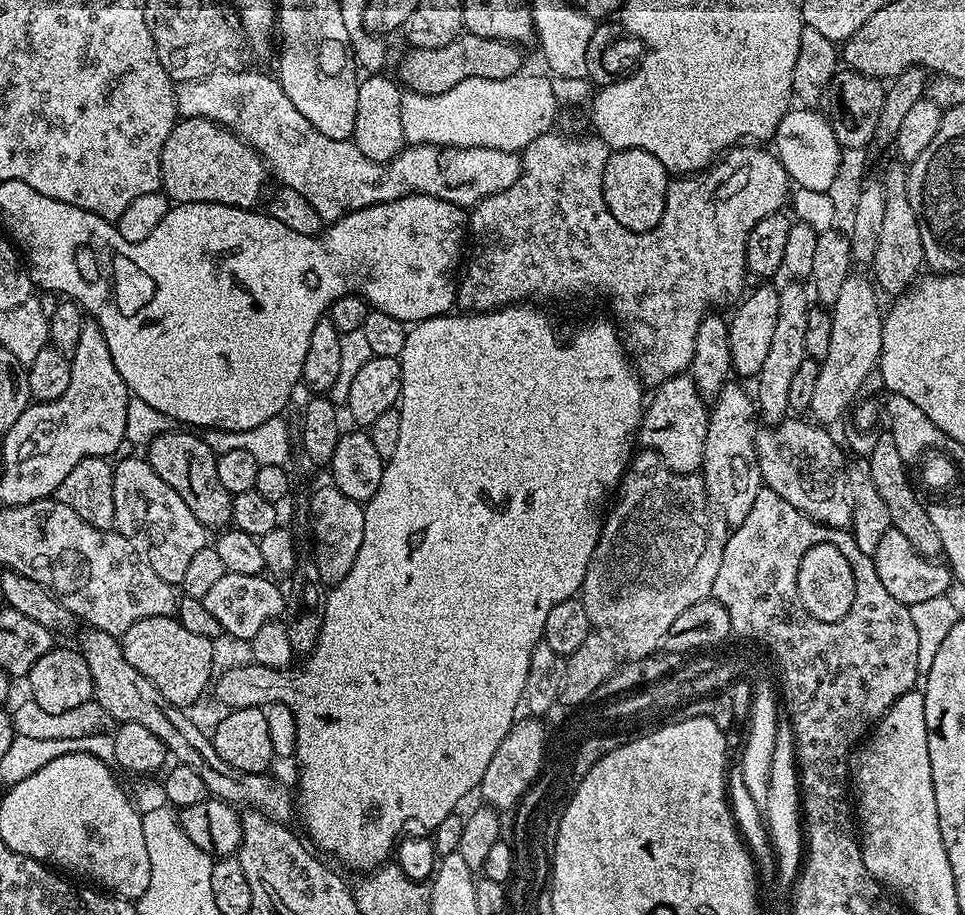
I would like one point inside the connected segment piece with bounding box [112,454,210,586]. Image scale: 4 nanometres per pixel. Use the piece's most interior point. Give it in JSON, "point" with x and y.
{"point":[162,529]}

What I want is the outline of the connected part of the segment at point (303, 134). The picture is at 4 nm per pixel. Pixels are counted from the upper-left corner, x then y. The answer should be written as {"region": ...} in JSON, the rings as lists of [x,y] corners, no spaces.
{"region":[[[249,70],[215,72],[206,78],[177,83],[176,111],[183,119],[206,118],[210,122],[220,124],[223,128],[228,128],[234,135],[243,138],[243,140],[262,157],[269,173],[271,173],[273,177],[277,176],[277,178],[280,179],[279,183],[283,185],[283,187],[298,190],[298,194],[302,194],[302,198],[306,198],[306,202],[310,202],[310,206],[314,206],[314,210],[318,210],[321,221],[335,222],[341,220],[342,217],[351,212],[362,210],[366,206],[374,206],[382,202],[394,202],[395,200],[400,200],[403,196],[413,196],[414,194],[426,194],[430,198],[442,198],[446,202],[457,204],[459,208],[468,210],[478,202],[482,202],[502,190],[506,190],[506,186],[514,186],[514,182],[518,182],[518,178],[520,177],[520,157],[517,153],[507,152],[501,148],[438,148],[435,144],[414,144],[405,147],[404,151],[400,152],[394,159],[387,160],[384,164],[382,162],[374,162],[370,158],[366,158],[366,154],[362,154],[362,150],[358,150],[358,146],[353,144],[351,140],[326,138],[326,134],[318,134],[318,130],[314,130],[314,126],[310,126],[310,122],[306,122],[306,118],[302,118],[302,114],[294,106],[294,102],[290,102],[290,98],[286,98],[286,94],[282,90],[279,79],[277,79],[275,75],[267,76],[264,72],[248,71]]]}

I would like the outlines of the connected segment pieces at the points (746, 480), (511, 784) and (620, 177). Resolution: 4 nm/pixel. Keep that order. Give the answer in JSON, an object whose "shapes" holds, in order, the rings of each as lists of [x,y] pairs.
{"shapes":[[[[725,383],[710,406],[702,475],[709,501],[729,525],[735,526],[746,522],[746,514],[754,507],[754,498],[758,498],[762,481],[756,456],[756,432],[752,428],[758,408],[749,389],[747,392],[742,385],[732,383]]],[[[530,716],[519,719],[495,750],[478,789],[479,795],[482,794],[487,805],[498,810],[513,809],[538,777],[544,765],[544,751],[548,741],[548,734],[545,734],[540,723],[542,722],[539,719]]],[[[637,148],[613,149],[602,174],[603,201],[620,226],[634,233],[652,232],[665,213],[670,174],[649,151]]]]}

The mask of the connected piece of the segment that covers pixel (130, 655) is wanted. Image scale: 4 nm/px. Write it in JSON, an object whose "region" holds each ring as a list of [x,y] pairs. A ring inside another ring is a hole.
{"region":[[[155,616],[154,618],[142,618],[142,622],[134,622],[130,630],[126,630],[122,637],[126,662],[142,674],[166,698],[177,706],[189,706],[204,691],[209,691],[214,680],[212,672],[212,648],[213,641],[206,638],[198,638],[182,626],[175,616]]]}

